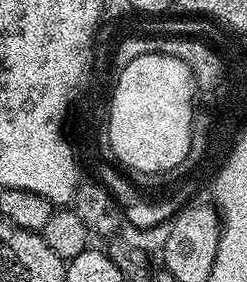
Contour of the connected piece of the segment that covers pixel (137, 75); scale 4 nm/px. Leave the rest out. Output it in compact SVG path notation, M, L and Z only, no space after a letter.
M149 53L130 61L115 82L108 123L109 151L132 172L162 169L173 161L173 151L188 141L185 113L189 95L197 88L189 65L177 57Z

